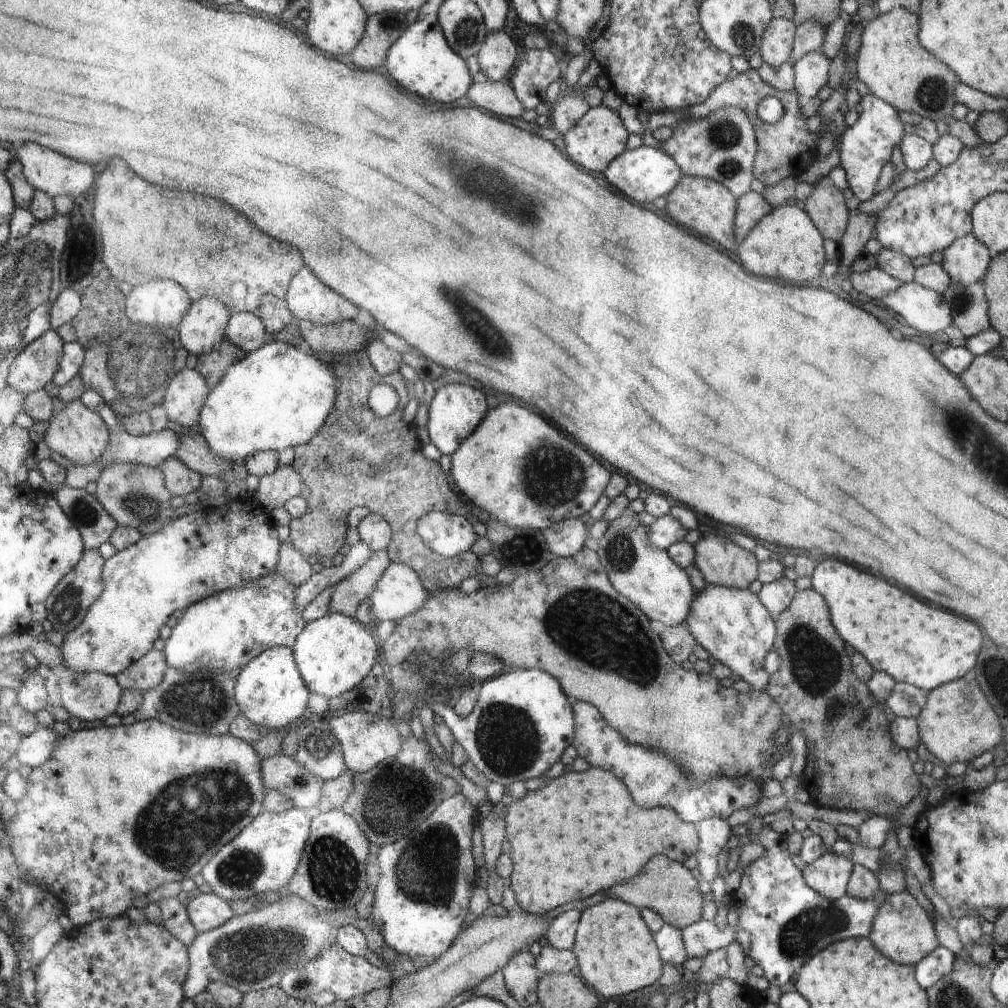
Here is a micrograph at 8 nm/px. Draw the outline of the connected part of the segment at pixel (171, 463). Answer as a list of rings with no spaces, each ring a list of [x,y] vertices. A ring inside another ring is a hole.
[[[170,458],[159,466],[166,474],[167,486],[174,496],[193,496],[203,486],[204,475],[180,458]]]

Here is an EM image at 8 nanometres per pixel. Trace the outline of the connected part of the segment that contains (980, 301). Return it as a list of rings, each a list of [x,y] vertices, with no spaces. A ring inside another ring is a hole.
[[[950,282],[942,296],[950,305],[952,322],[966,339],[990,329],[989,304],[983,282],[962,286],[962,282]]]

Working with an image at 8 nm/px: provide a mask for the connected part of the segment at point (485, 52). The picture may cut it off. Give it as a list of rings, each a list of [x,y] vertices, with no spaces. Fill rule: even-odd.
[[[500,28],[496,32],[488,32],[477,56],[481,78],[492,82],[505,81],[516,60],[516,44]]]

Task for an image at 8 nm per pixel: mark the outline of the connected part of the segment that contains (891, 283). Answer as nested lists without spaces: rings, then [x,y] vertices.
[[[878,267],[864,272],[852,271],[848,278],[856,292],[870,296],[872,302],[875,303],[880,303],[882,298],[894,293],[894,290],[905,284],[905,282]]]

